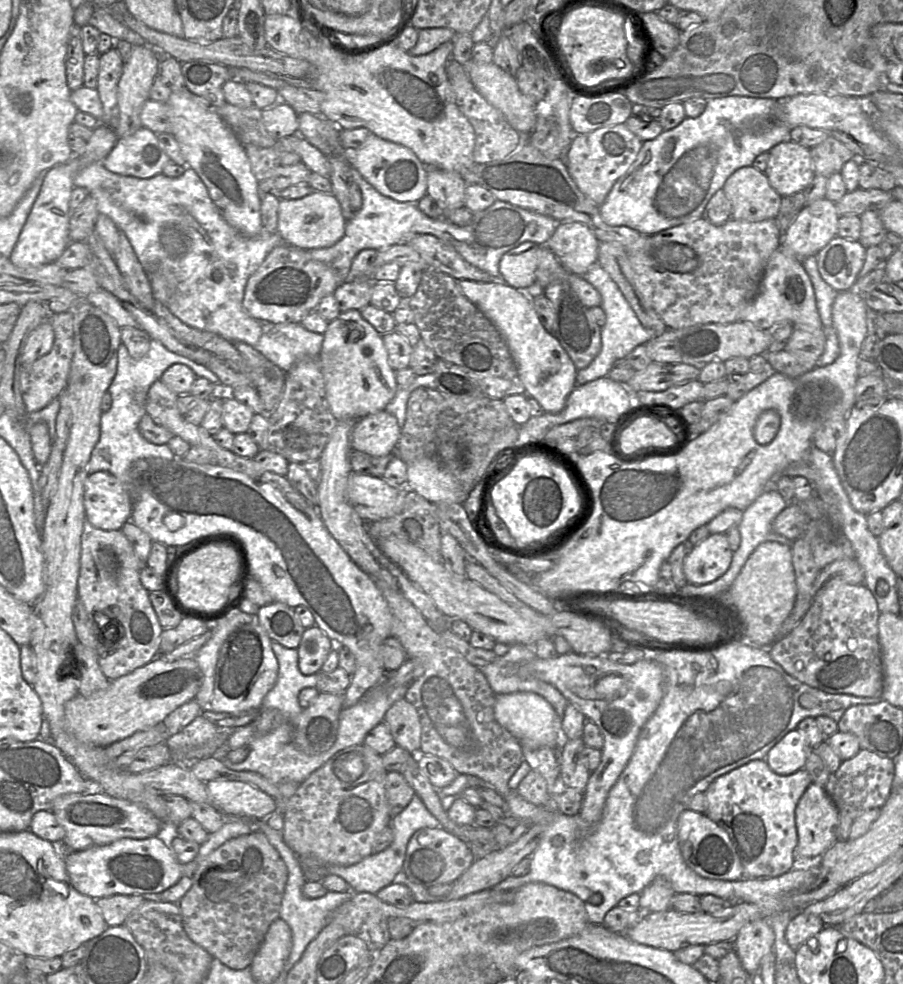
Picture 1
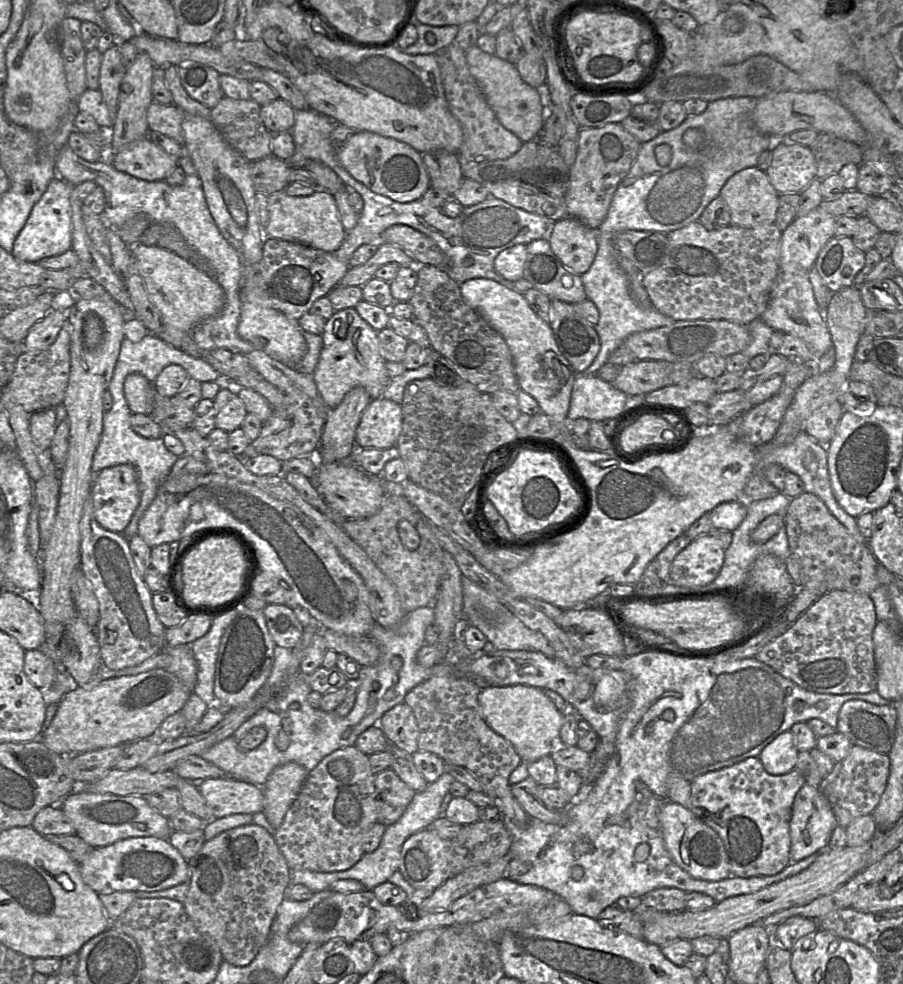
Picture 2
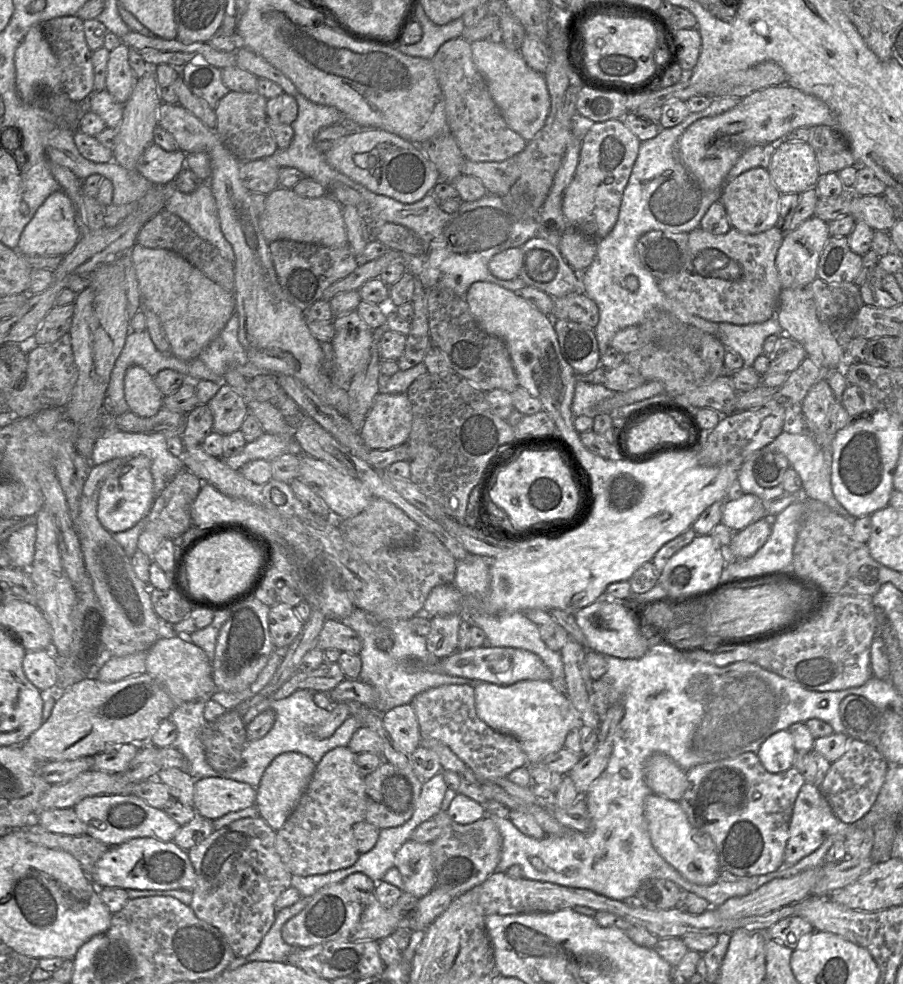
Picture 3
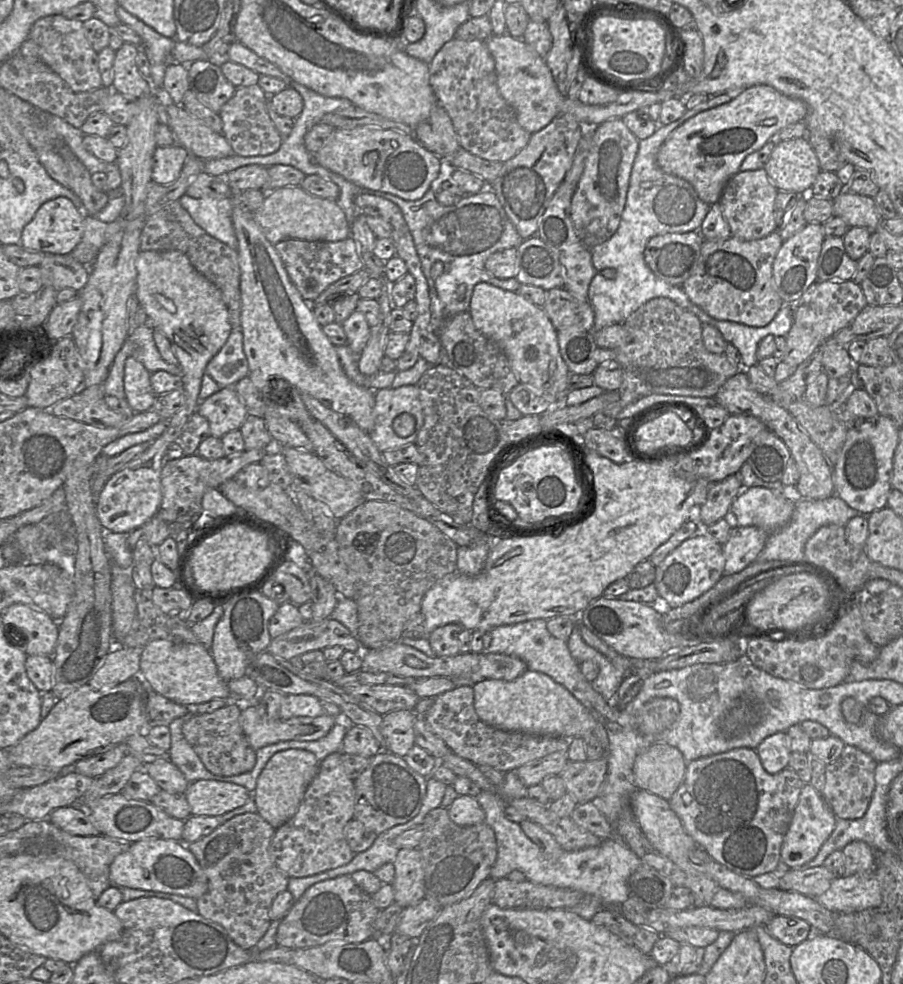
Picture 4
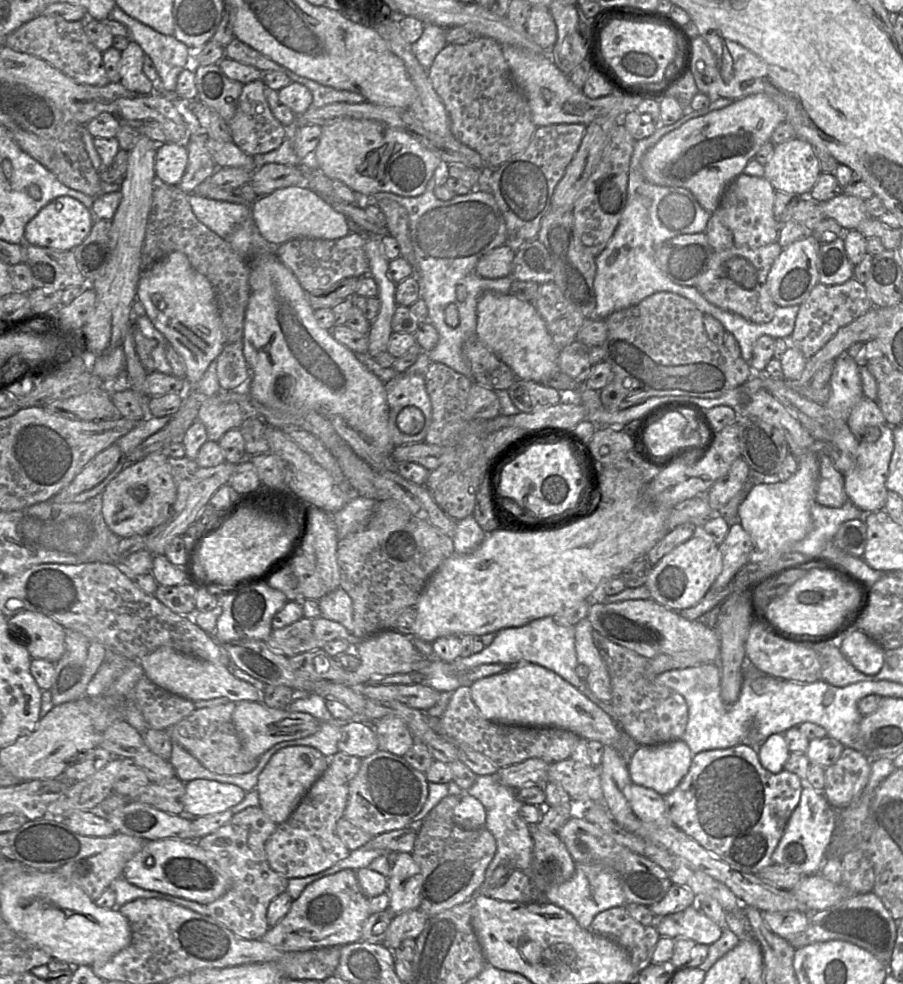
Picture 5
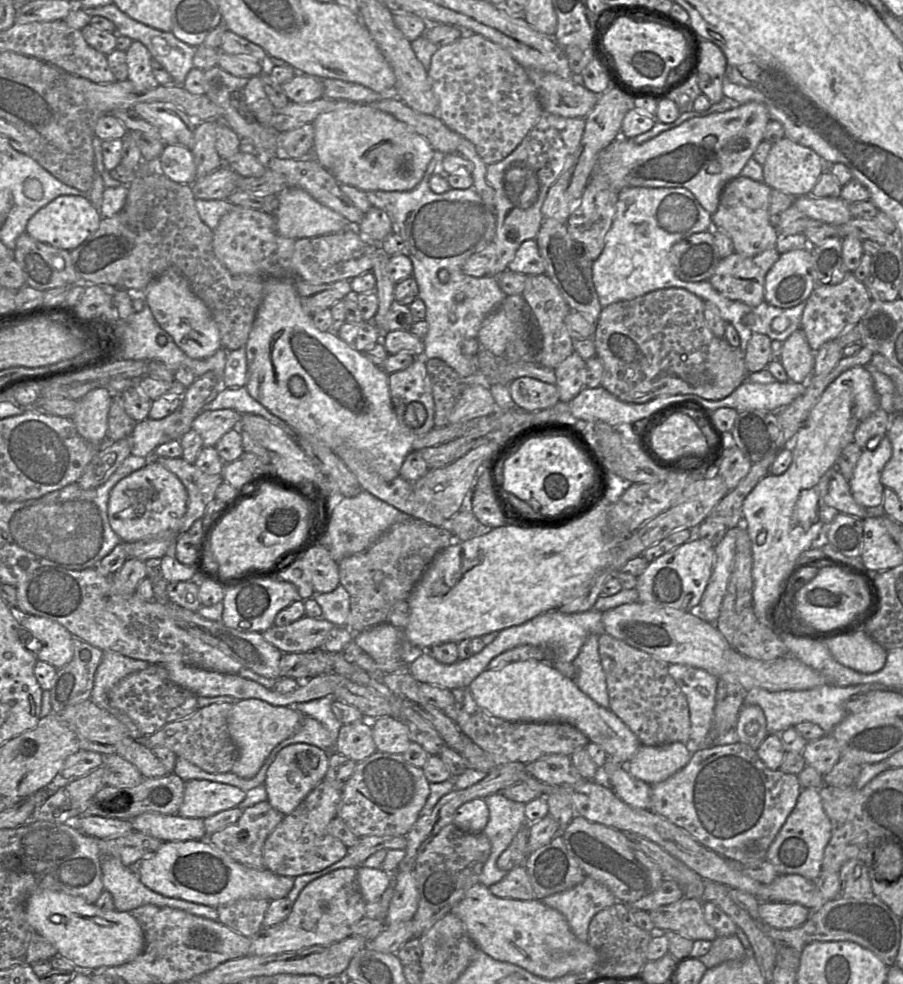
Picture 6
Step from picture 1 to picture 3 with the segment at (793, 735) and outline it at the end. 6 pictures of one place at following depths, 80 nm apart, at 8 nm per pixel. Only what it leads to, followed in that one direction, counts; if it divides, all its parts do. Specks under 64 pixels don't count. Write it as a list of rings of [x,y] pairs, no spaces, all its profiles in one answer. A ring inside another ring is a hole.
[[[788,730],[768,737],[756,752],[763,767],[770,773],[780,773],[793,767],[796,749]]]

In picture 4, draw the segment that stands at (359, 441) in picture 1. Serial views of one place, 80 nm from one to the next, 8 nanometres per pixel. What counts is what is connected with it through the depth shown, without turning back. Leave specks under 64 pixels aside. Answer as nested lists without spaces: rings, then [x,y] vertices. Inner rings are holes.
[[[416,386],[382,388],[375,391],[374,399],[374,426],[369,436],[377,448],[384,452],[407,444],[414,444],[424,423],[419,392]]]

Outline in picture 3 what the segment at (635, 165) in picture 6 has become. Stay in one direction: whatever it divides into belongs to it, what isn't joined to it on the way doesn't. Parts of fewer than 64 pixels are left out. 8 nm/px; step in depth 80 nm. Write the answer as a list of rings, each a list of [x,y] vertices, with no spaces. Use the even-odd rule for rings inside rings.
[[[789,85],[767,87],[745,96],[726,112],[692,123],[677,142],[677,154],[700,188],[711,192],[723,188],[729,171],[748,148],[776,144],[794,129],[819,125],[835,127],[824,101]]]

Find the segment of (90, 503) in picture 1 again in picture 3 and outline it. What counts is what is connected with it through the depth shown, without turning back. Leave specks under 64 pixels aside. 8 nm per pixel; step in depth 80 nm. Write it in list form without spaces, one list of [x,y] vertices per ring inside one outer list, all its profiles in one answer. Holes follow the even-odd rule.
[[[144,455],[124,459],[124,463],[109,474],[100,489],[97,502],[98,520],[110,533],[126,531],[148,514],[154,499],[150,459]]]

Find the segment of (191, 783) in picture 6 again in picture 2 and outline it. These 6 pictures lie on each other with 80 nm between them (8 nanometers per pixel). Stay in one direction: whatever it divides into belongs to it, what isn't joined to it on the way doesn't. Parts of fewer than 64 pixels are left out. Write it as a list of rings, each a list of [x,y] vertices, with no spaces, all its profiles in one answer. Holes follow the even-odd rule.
[[[208,778],[197,786],[215,819],[263,812],[264,793],[254,784],[234,778]]]

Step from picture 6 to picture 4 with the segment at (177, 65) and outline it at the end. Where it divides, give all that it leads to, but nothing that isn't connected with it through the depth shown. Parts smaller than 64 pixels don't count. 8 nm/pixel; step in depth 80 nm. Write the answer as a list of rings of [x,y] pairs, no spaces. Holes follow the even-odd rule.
[[[121,5],[117,6],[116,13],[121,23],[132,28],[141,37],[142,49],[150,63],[150,83],[155,91],[161,91],[167,66],[176,63],[171,62],[171,51],[177,40],[159,34]]]

